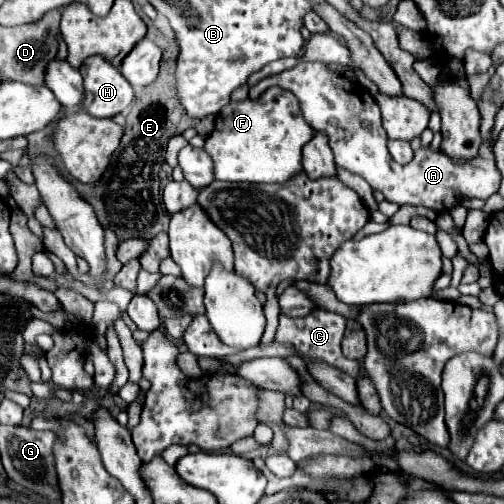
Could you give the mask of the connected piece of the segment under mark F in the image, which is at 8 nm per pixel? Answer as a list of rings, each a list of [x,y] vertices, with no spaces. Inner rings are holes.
[[[269,88],[257,100],[229,102],[215,118],[215,130],[205,138],[205,150],[213,158],[215,178],[227,182],[275,182],[283,184],[301,170],[301,148],[311,140],[313,128],[301,116],[297,98],[283,88]]]

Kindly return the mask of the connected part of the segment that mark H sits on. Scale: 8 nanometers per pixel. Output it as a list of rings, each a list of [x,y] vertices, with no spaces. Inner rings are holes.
[[[89,56],[79,68],[83,76],[83,112],[95,118],[113,118],[133,102],[133,88],[121,72],[101,56]]]

